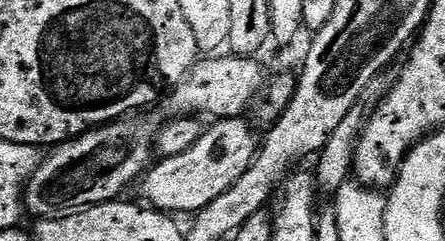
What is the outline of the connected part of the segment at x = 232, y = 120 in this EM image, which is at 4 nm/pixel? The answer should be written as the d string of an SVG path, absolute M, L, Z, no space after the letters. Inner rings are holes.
M239 116L217 119L205 127L202 138L186 154L165 156L155 163L142 177L145 201L165 214L195 214L210 206L218 194L226 194L256 161L258 136L256 140L255 130L246 121Z

